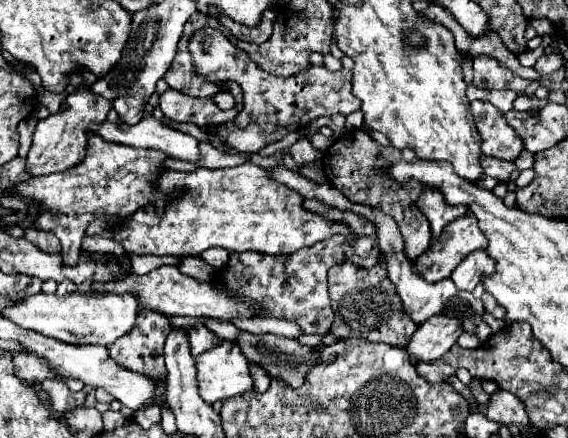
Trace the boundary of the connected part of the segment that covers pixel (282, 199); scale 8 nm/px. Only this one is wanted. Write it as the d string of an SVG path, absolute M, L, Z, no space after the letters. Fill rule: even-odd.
M245 162L235 168L197 168L193 172L165 170L159 176L163 192L181 190L183 194L169 202L161 216L139 218L133 214L127 226L113 226L115 240L127 240L127 252L153 256L199 256L209 248L225 248L229 252L255 250L261 254L293 254L299 248L313 246L335 234L353 236L355 232L343 222L331 222L319 214L303 208L303 196L285 184L271 178L271 174Z

